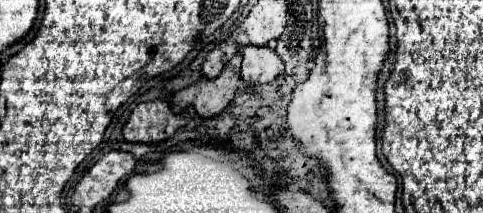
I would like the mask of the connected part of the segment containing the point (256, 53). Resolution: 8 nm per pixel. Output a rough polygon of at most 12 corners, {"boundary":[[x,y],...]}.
{"boundary":[[242,47],[242,79],[270,83],[284,73],[268,47]]}

